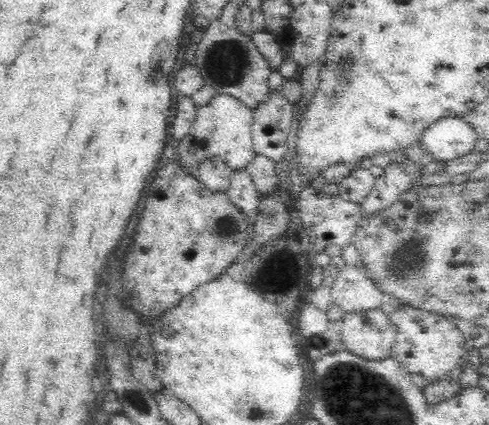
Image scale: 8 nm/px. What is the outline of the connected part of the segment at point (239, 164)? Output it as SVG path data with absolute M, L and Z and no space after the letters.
M217 93L211 99L207 106L198 108L194 128L186 134L186 138L176 141L176 164L180 164L184 170L190 172L203 160L220 159L231 171L244 169L257 155L251 135L254 110L247 108L230 94Z

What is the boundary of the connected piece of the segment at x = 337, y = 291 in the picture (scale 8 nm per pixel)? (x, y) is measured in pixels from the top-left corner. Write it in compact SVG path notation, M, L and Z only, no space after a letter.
M339 264L338 274L330 283L336 316L378 309L388 301L387 295L359 265Z

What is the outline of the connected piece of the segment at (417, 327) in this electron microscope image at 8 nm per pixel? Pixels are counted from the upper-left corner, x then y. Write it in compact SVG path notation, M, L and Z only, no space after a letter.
M396 303L396 310L391 312L391 321L396 325L396 342L393 357L410 373L420 374L429 381L445 377L461 362L464 337L450 316L414 308L405 303Z

